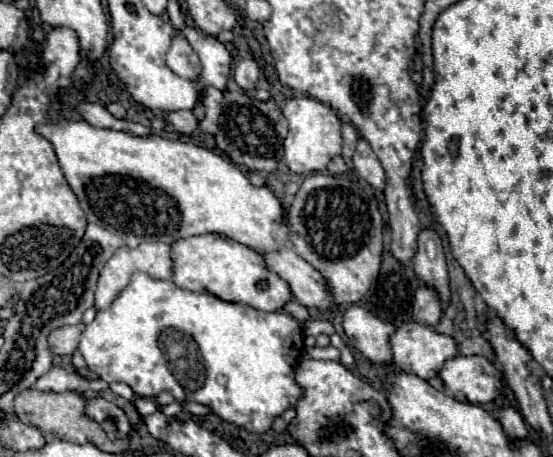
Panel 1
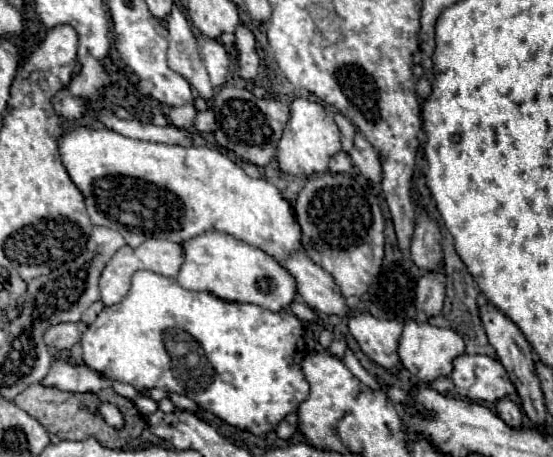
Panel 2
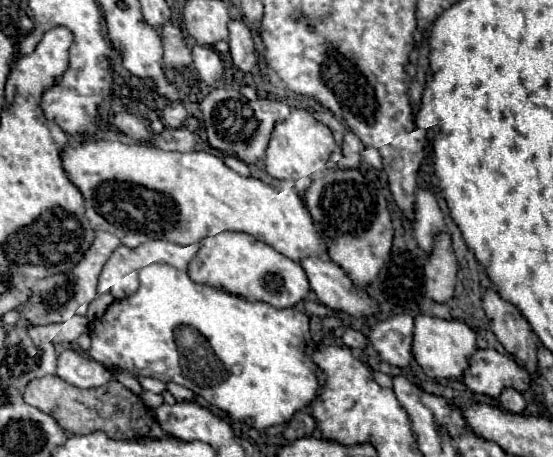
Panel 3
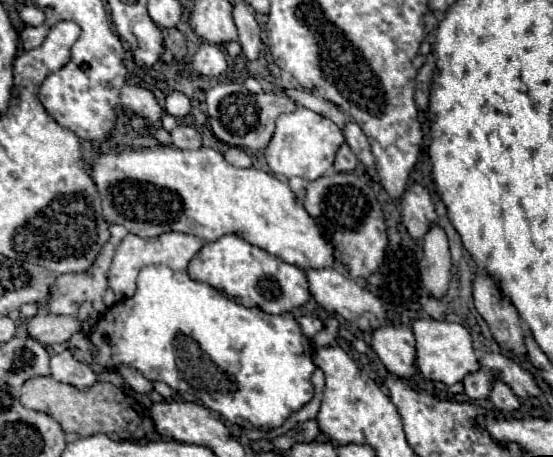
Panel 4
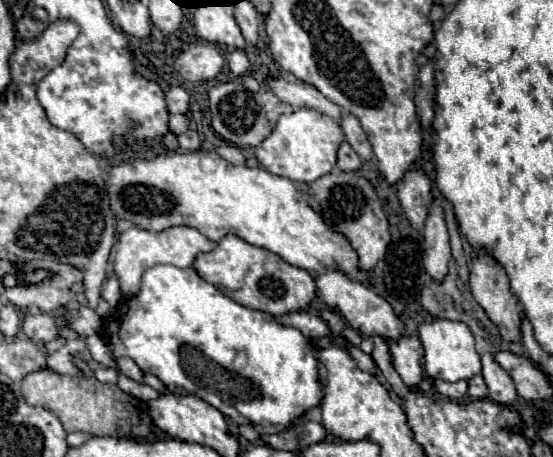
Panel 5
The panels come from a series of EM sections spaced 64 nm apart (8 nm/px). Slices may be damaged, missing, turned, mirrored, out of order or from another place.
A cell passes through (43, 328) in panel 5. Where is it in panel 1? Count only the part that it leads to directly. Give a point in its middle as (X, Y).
(65, 341)

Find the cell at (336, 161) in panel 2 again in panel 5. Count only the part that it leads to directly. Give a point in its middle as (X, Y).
(347, 161)

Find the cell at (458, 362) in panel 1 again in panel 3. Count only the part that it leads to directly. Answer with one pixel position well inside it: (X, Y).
(490, 372)

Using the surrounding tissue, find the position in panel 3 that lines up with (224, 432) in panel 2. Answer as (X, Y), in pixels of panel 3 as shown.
(230, 428)

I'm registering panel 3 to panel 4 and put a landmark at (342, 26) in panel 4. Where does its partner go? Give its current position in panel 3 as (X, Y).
(336, 30)

